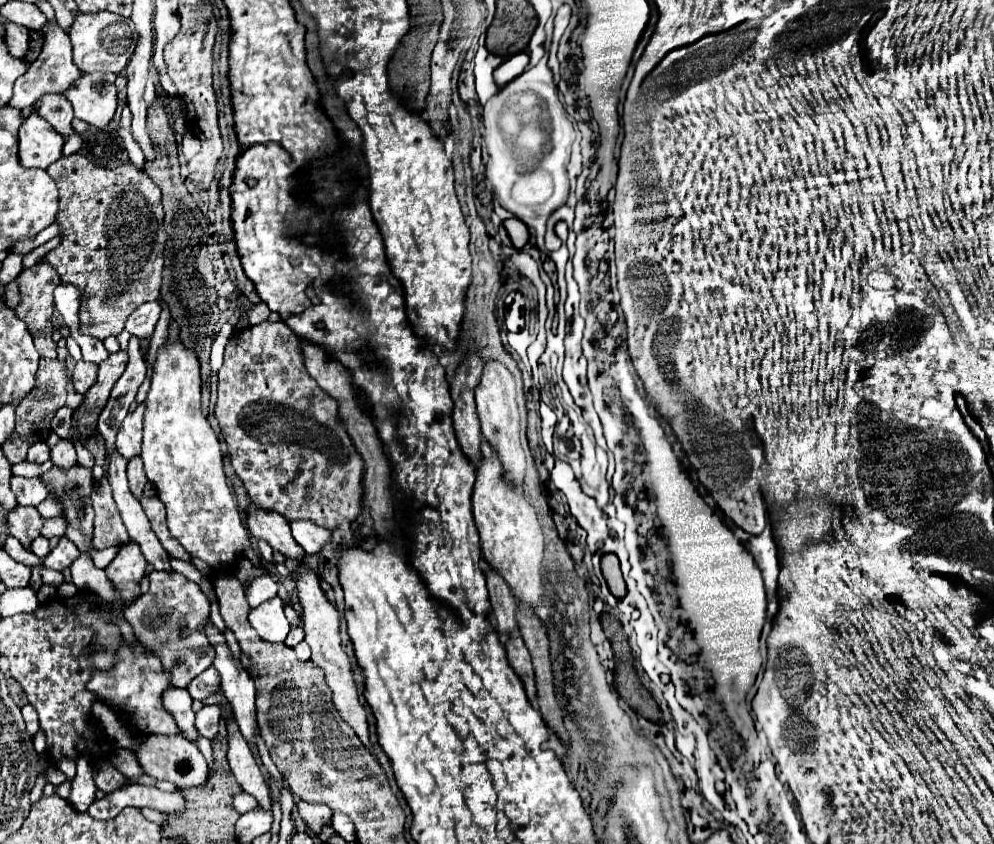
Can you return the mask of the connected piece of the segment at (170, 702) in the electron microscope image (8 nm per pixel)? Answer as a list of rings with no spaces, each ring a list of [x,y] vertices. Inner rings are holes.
[[[168,687],[164,691],[164,707],[174,715],[176,725],[180,727],[182,735],[186,739],[190,739],[192,743],[196,743],[196,739],[200,737],[196,725],[194,725],[194,711],[192,711],[192,697],[186,689],[178,689],[178,687]]]

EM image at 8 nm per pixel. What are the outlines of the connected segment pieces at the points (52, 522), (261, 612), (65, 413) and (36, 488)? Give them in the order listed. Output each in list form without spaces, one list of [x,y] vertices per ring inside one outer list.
[[[52,517],[48,521],[44,521],[44,527],[42,527],[42,535],[52,539],[52,537],[62,537],[66,531],[66,521],[60,519],[60,517]]]
[[[280,597],[264,601],[256,609],[250,609],[248,621],[264,641],[272,641],[272,643],[284,641],[290,631],[290,623],[286,621],[284,603]]]
[[[68,406],[60,408],[51,422],[51,430],[61,439],[67,438],[72,427],[72,409]]]
[[[12,477],[12,491],[16,495],[18,505],[40,505],[48,491],[38,479],[24,479],[24,477]]]

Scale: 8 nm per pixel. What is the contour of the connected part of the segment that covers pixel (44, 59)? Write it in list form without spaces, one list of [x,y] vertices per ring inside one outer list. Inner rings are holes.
[[[48,25],[44,29],[44,47],[40,57],[28,67],[28,71],[14,83],[14,95],[12,95],[12,105],[18,109],[30,107],[36,101],[47,93],[66,93],[66,89],[70,89],[70,83],[74,83],[76,77],[80,77],[78,67],[72,63],[70,57],[70,39],[68,35],[58,27],[58,25]]]

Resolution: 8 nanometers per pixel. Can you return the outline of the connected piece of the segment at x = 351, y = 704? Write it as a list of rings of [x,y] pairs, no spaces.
[[[306,585],[298,591],[300,603],[304,607],[304,633],[306,633],[306,643],[312,647],[312,661],[324,669],[326,673],[326,683],[332,689],[332,701],[334,707],[338,709],[338,713],[342,715],[342,719],[356,731],[356,735],[360,737],[360,741],[364,743],[364,747],[374,753],[374,747],[370,743],[370,731],[368,731],[368,721],[366,721],[366,709],[358,699],[358,687],[354,681],[354,673],[352,673],[352,663],[348,659],[348,655],[344,653],[342,645],[340,645],[340,621],[338,621],[338,611],[332,603],[328,603],[324,591],[318,585]]]

